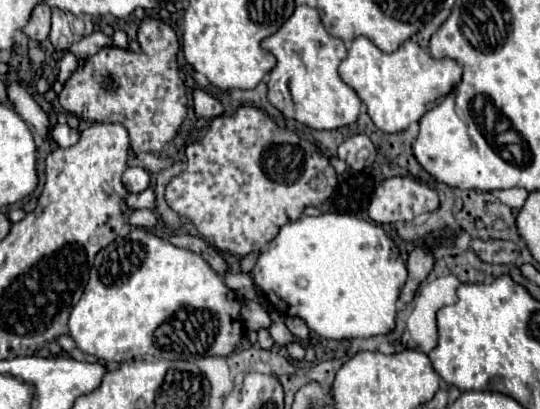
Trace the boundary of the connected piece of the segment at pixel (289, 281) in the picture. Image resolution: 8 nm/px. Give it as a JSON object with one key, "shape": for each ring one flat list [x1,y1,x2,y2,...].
{"shape":[[324,213,316,218,302,216,280,228,278,236,260,252,252,270,256,286,266,292,268,302,282,316,298,316,306,326,326,340,352,340,372,338,394,330,396,300,408,278,406,262,394,240,378,224,342,214]]}

